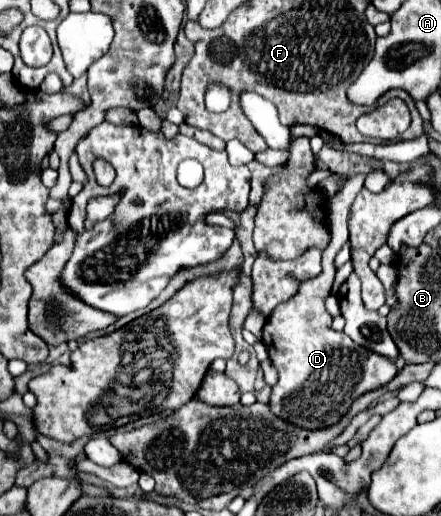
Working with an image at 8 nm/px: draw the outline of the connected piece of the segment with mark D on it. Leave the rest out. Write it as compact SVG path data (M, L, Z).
M365 174L351 176L343 190L329 200L329 228L331 242L323 250L323 270L319 276L303 280L299 284L299 292L295 298L279 304L263 326L263 340L267 342L269 358L279 372L279 382L271 390L269 406L271 412L285 422L291 422L299 428L321 430L327 426L339 424L339 420L351 410L351 404L365 392L377 390L393 380L397 374L395 364L387 358L369 352L357 346L343 332L335 332L331 328L331 314L325 310L325 296L331 292L333 276L335 276L335 256L343 248L349 238L347 218L349 208L363 188Z

